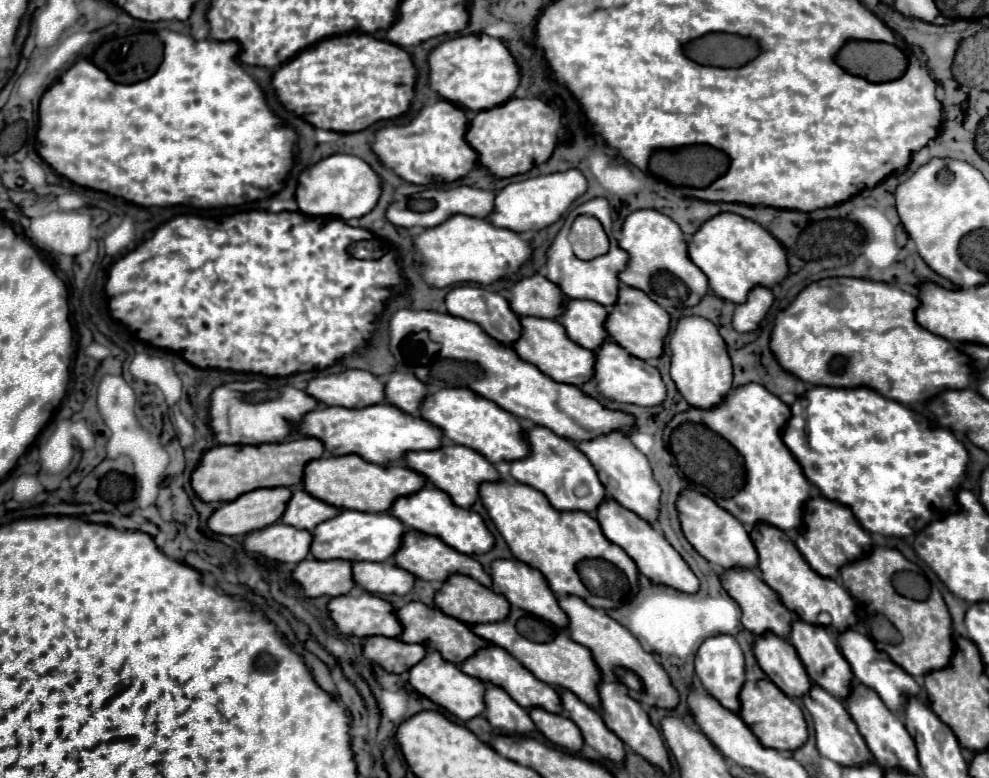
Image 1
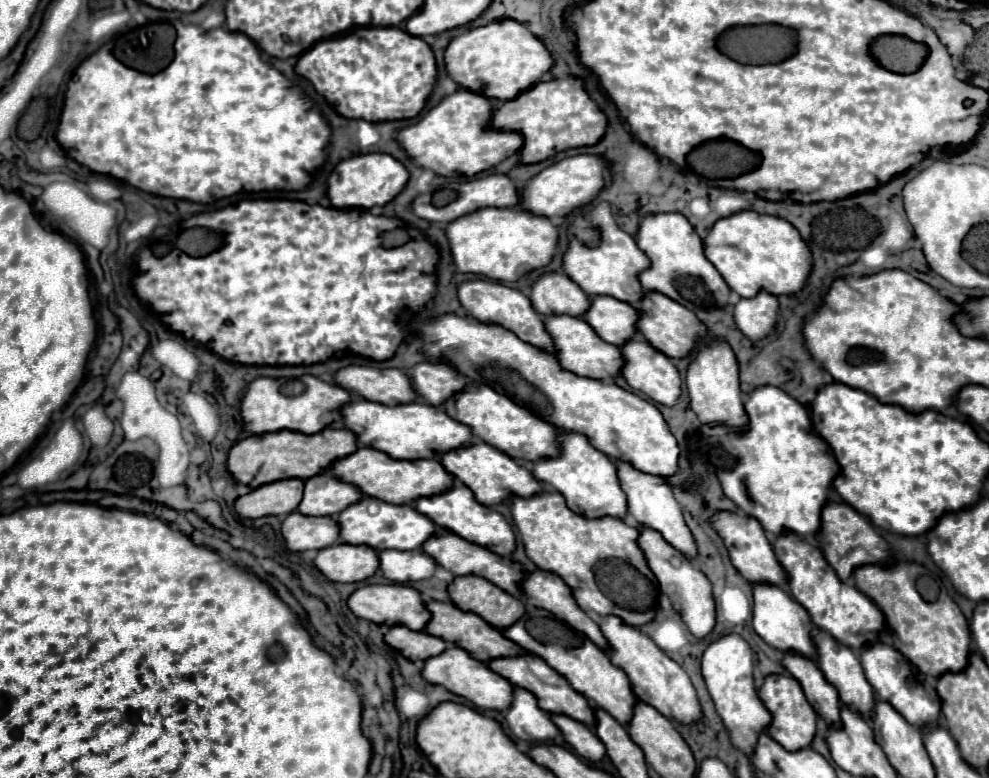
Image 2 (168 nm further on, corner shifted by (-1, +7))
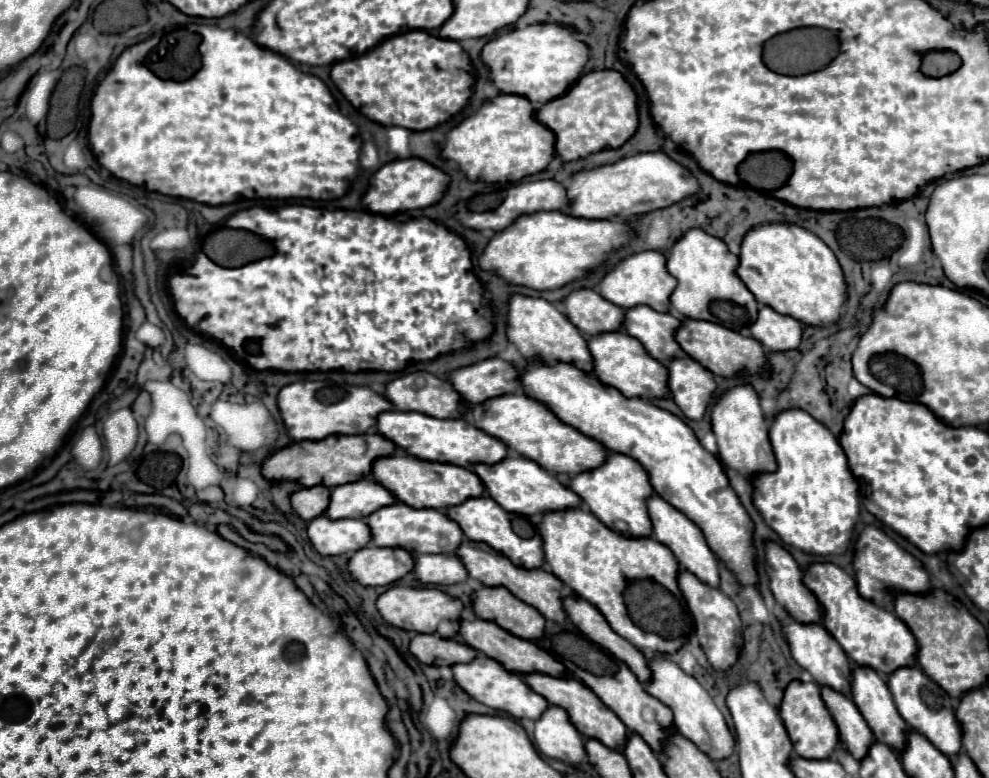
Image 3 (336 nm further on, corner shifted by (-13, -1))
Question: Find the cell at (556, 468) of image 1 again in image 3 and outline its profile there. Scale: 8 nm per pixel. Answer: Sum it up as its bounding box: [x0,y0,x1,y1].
[571,453,653,537]

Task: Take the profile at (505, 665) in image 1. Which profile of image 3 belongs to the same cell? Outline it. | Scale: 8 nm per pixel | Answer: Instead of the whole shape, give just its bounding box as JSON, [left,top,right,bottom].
[525,673,629,749]

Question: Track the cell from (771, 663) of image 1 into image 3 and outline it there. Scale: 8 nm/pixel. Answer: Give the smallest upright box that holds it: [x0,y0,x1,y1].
[821,687,875,761]

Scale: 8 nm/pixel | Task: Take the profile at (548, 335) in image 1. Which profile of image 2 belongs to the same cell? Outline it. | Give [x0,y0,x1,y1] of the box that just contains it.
[543,315,623,379]

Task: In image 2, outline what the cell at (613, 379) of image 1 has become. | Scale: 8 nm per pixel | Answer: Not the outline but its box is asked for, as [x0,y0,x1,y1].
[621,335,681,405]

